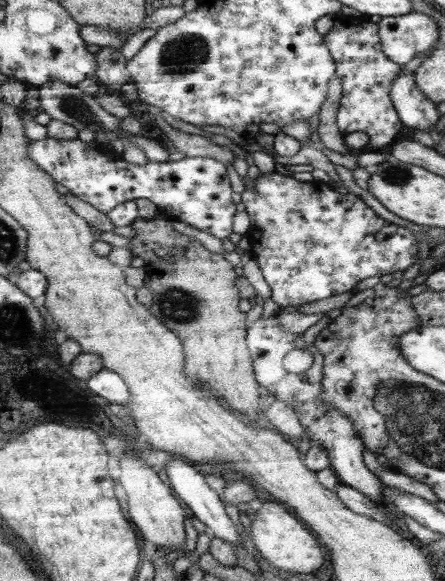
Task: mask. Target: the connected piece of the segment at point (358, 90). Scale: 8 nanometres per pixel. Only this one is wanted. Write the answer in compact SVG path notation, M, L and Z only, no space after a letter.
M339 16L325 38L330 53L338 63L338 74L342 79L343 93L337 111L339 131L343 135L353 131L367 133L369 147L377 151L386 145L393 145L404 125L398 110L394 108L390 93L403 67L387 58L382 49L378 23L374 18Z

